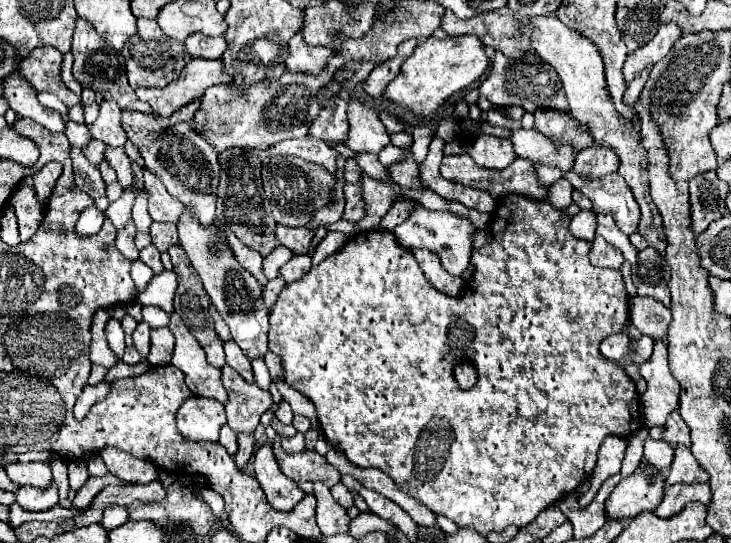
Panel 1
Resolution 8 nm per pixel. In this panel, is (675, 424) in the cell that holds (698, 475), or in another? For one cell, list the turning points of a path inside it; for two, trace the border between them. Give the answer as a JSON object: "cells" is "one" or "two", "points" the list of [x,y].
{"cells":"two","points":[[675,447],[679,446],[680,444],[690,447]]}

